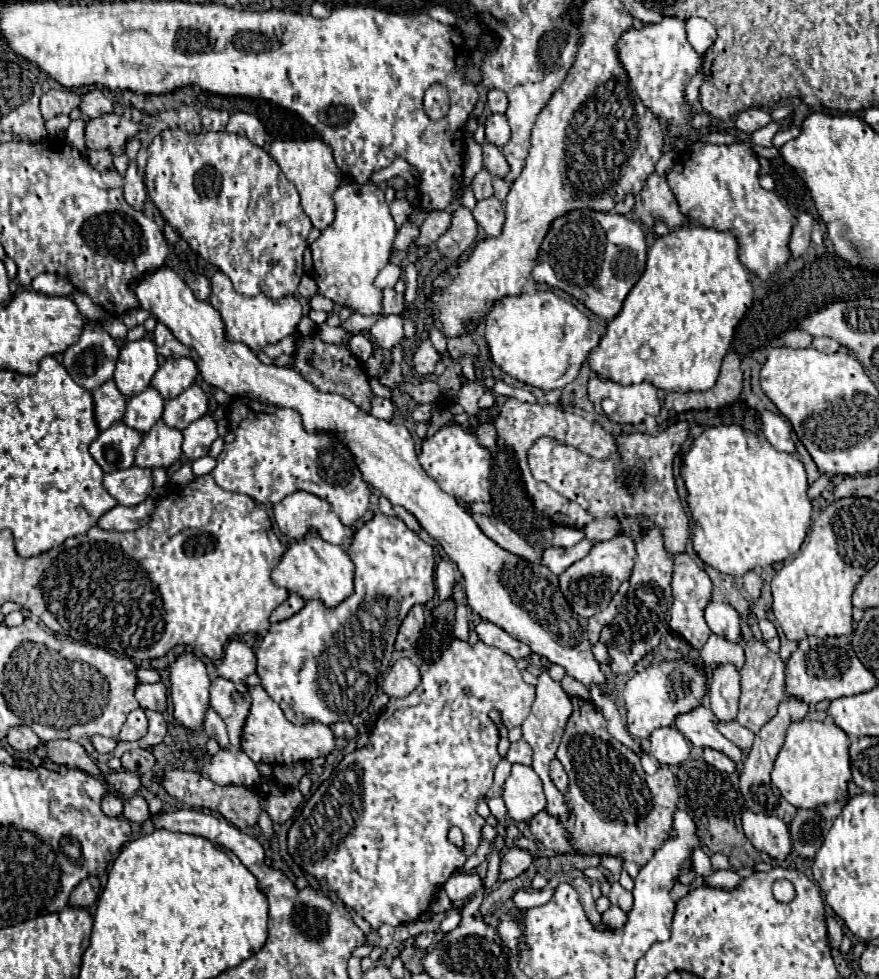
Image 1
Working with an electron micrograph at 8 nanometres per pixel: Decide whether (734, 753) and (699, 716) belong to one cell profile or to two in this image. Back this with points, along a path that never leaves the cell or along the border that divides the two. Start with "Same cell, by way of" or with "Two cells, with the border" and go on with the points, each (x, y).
Same cell, by way of (722, 741)

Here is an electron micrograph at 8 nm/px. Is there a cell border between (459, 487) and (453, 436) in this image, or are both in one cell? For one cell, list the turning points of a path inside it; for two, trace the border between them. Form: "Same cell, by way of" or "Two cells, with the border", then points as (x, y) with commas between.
Same cell, by way of (454, 479)

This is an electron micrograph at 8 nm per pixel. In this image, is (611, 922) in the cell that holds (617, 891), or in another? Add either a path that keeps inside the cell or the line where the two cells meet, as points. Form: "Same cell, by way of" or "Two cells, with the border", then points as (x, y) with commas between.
Two cells, with the border (612, 904), (618, 905), (618, 907), (622, 909), (624, 913), (627, 914)

